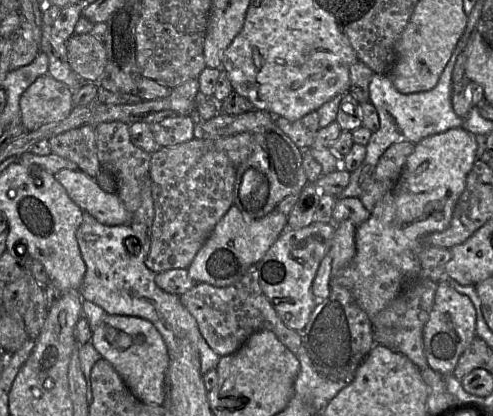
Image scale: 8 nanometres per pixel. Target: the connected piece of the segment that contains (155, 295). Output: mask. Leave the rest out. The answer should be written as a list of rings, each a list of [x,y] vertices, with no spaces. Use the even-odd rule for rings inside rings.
[[[83,211],[82,223],[76,232],[79,249],[86,264],[86,273],[81,286],[78,289],[80,296],[85,300],[100,306],[108,314],[135,316],[152,322],[163,336],[170,359],[177,357],[179,341],[182,339],[189,339],[200,353],[200,371],[202,375],[205,375],[211,369],[217,368],[221,356],[218,355],[203,338],[196,319],[181,303],[180,296],[168,293],[157,286],[155,283],[156,273],[150,270],[145,263],[149,253],[145,256],[144,250],[134,253],[130,253],[127,250],[125,240],[132,236],[134,236],[134,231],[130,225],[103,225],[92,215]]]

